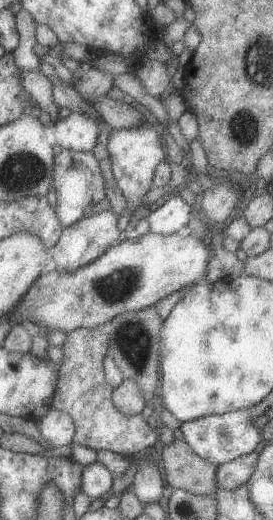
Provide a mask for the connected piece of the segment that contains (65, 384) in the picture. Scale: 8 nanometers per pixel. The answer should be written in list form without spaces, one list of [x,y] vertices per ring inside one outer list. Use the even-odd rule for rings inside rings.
[[[82,328],[67,333],[67,342],[61,346],[64,361],[60,366],[60,377],[50,407],[71,417],[75,429],[73,444],[95,452],[109,450],[129,458],[145,447],[154,446],[159,439],[159,433],[145,422],[141,414],[127,416],[115,408],[112,401],[114,389],[108,383],[103,367],[110,341],[106,329]]]

